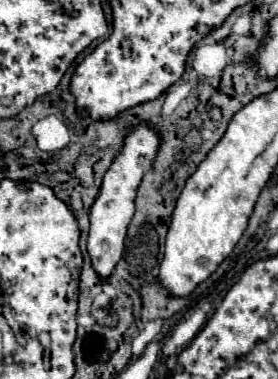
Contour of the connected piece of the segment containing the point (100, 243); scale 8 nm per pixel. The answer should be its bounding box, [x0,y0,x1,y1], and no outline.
[88,122,160,282]

